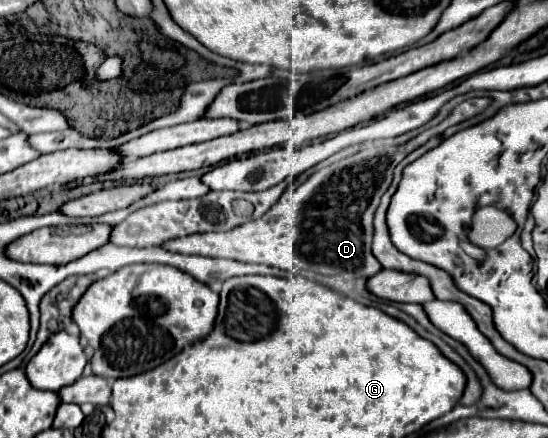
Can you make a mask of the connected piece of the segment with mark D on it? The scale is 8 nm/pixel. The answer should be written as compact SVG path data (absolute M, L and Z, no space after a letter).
M468 99L452 109L452 113L438 125L422 131L418 137L410 139L404 145L396 147L368 147L350 157L344 157L328 167L314 171L302 185L292 191L284 191L276 205L270 207L260 219L252 219L244 225L238 225L232 231L220 233L196 233L180 239L170 239L162 243L162 249L200 249L198 255L206 257L224 257L242 263L264 263L270 267L280 267L286 271L302 269L314 271L320 275L344 275L354 277L372 277L382 265L372 255L372 237L374 237L374 213L380 205L380 197L392 183L392 171L412 149L424 145L430 137L442 135L450 125L466 121L482 113L492 99Z

